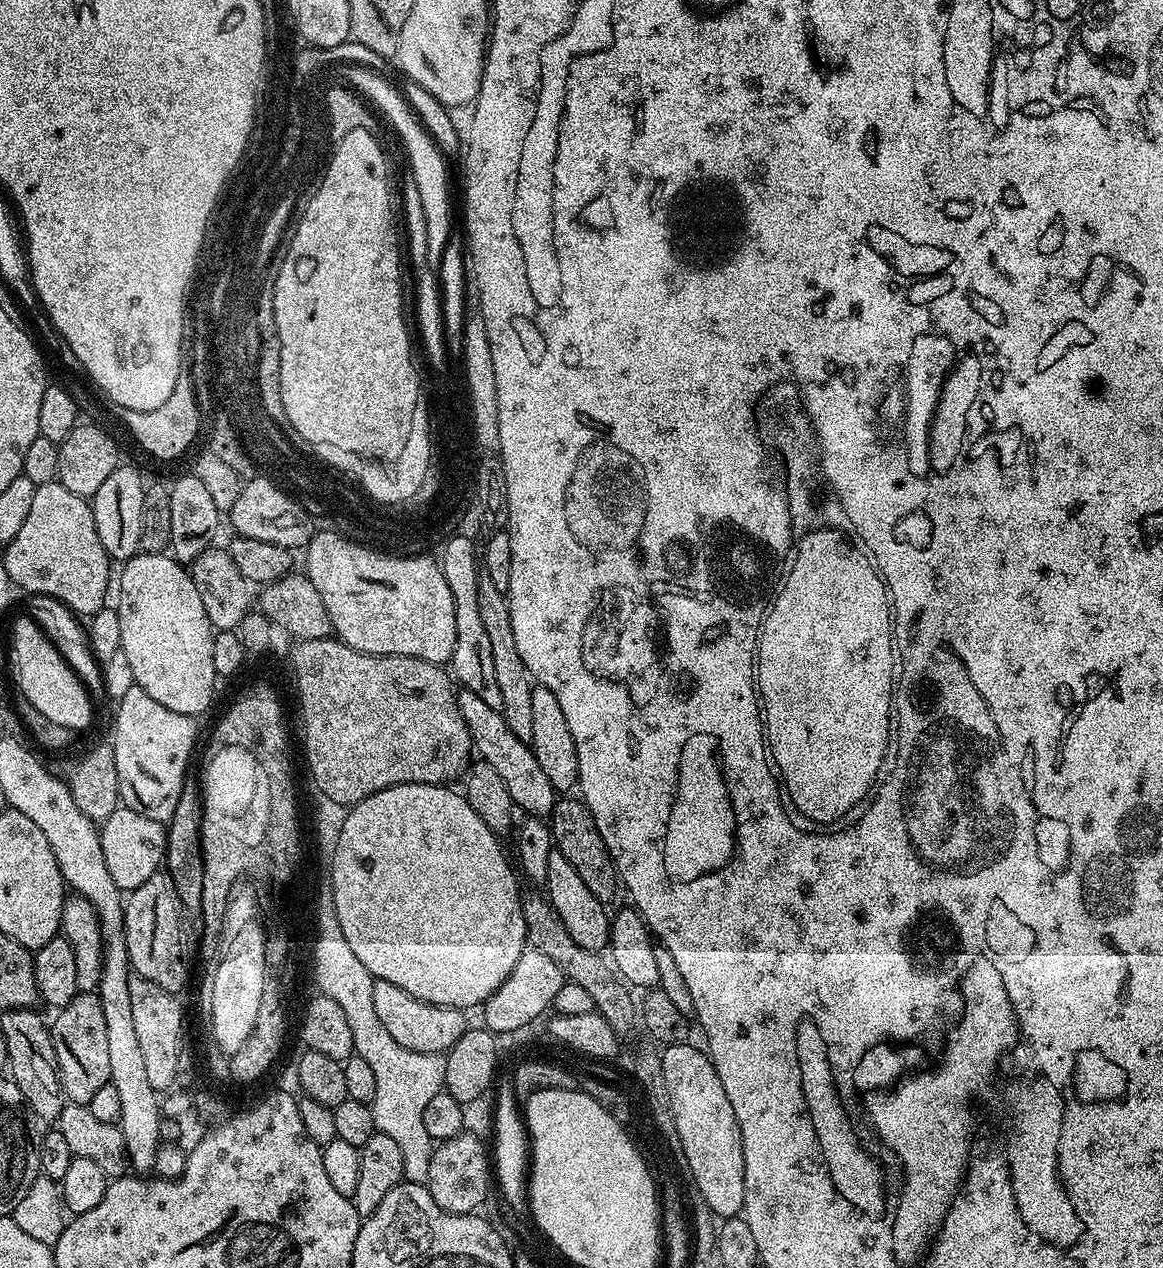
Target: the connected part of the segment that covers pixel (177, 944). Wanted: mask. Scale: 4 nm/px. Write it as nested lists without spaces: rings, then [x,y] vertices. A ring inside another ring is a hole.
[[[161,870],[146,878],[142,886],[127,893],[123,905],[126,950],[131,971],[142,978],[150,978],[150,982],[162,986],[162,990],[179,993],[179,988],[188,980],[188,968],[184,965],[186,924],[182,919],[174,882],[167,871]]]

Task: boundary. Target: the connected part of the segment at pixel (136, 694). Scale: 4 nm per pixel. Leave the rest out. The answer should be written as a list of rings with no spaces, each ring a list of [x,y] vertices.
[[[129,686],[116,704],[116,721],[112,724],[110,743],[114,750],[114,762],[118,766],[118,790],[125,808],[132,808],[146,818],[167,822],[178,806],[178,794],[182,794],[185,776],[189,775],[188,763],[192,760],[192,747],[196,744],[196,724],[193,717],[166,710],[162,702],[150,698],[146,690]]]

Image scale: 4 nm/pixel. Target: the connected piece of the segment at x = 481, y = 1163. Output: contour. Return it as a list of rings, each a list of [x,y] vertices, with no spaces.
[[[463,1132],[441,1141],[432,1151],[426,1185],[434,1202],[447,1213],[471,1215],[486,1198],[492,1179],[492,1164],[479,1137]]]

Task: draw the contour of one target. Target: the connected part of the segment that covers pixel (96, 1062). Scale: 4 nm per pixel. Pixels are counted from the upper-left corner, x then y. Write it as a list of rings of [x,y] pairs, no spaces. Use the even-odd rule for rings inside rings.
[[[77,992],[76,997],[67,1004],[66,1007],[59,1009],[55,1013],[56,1021],[51,1021],[50,1031],[52,1033],[52,1041],[54,1042],[54,1054],[58,1062],[58,1070],[60,1071],[60,1085],[64,1091],[65,1097],[73,1104],[88,1104],[90,1098],[94,1098],[94,1093],[102,1090],[102,1086],[106,1086],[110,1082],[110,1053],[108,1051],[107,1035],[106,1035],[106,1017],[102,1014],[102,1002],[96,992]]]

